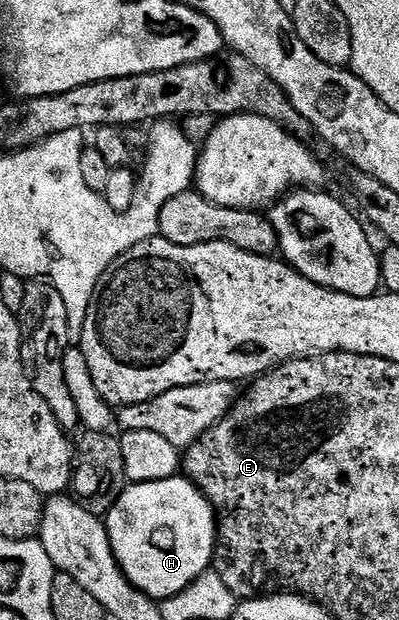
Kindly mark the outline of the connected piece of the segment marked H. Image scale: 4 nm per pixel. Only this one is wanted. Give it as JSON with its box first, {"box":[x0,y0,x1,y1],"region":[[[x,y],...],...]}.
{"box":[105,476,215,600],"region":[[[186,476],[128,485],[105,516],[105,525],[123,575],[156,600],[177,596],[177,592],[189,588],[215,557],[215,510]]]}

